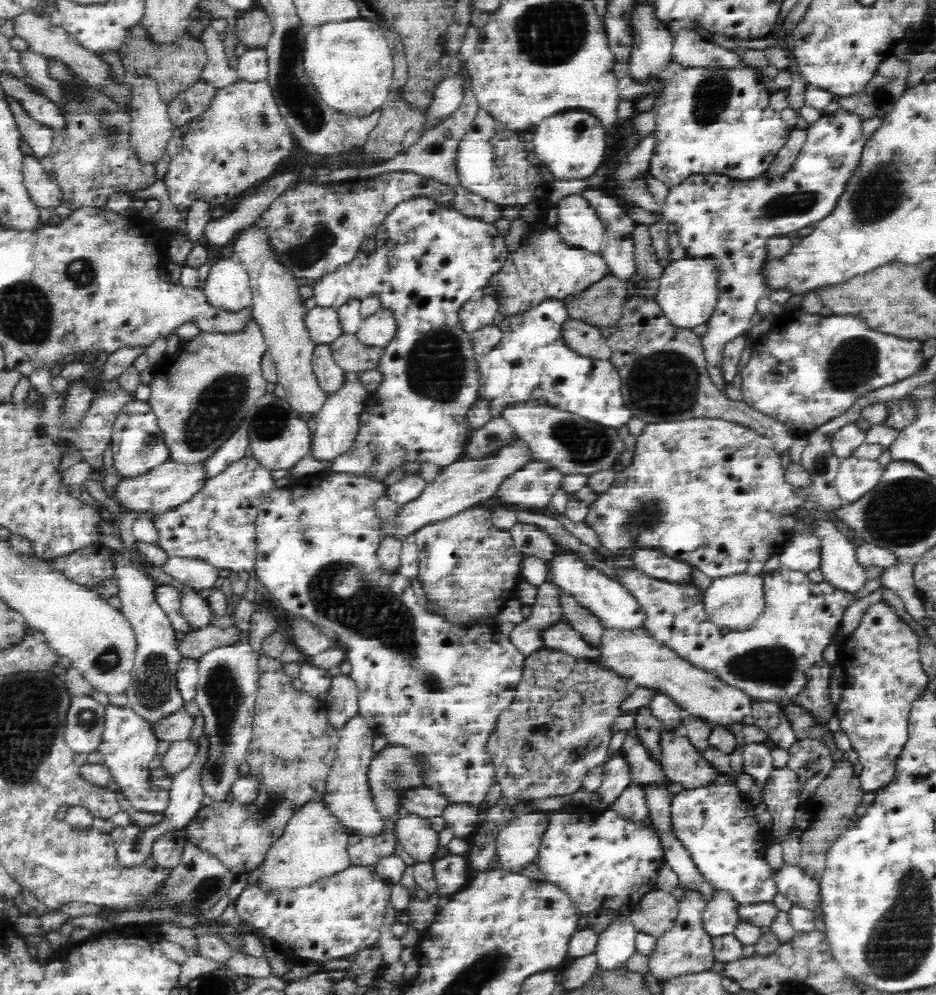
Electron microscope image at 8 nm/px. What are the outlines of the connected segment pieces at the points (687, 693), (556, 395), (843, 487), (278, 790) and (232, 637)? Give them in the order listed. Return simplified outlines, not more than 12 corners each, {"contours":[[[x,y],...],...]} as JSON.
{"contours":[[[644,628],[605,630],[604,669],[726,727],[752,712],[742,689]],[[560,300],[505,318],[478,358],[493,418],[538,402],[632,419],[608,360],[566,347]],[[840,459],[835,487],[856,502],[881,479],[877,460]],[[260,654],[249,804],[206,801],[190,842],[236,877],[324,799],[327,703]],[[209,624],[180,636],[183,658],[241,643],[241,630]]]}

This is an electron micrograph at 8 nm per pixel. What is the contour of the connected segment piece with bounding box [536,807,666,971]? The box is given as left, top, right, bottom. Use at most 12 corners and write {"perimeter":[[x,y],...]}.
{"perimeter":[[615,810],[548,813],[536,863],[586,917],[616,918],[598,966],[636,952],[631,912],[665,864]]}

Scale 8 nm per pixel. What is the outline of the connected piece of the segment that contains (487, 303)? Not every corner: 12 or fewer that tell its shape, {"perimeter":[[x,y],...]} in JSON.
{"perimeter":[[478,295],[460,308],[464,332],[492,325],[496,298]]}

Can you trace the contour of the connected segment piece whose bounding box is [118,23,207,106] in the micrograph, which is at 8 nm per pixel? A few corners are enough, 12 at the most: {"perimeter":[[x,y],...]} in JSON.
{"perimeter":[[138,23],[118,49],[126,75],[146,75],[168,106],[201,80],[202,41],[155,42]]}

